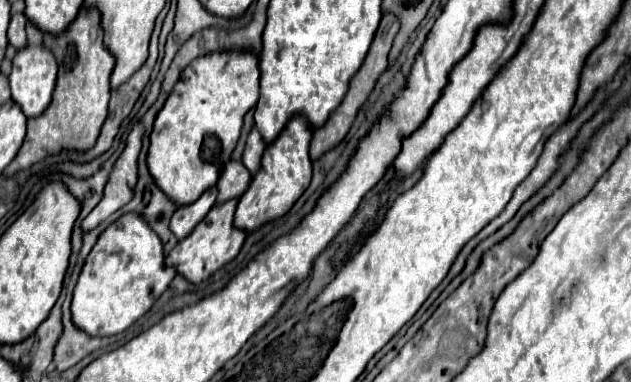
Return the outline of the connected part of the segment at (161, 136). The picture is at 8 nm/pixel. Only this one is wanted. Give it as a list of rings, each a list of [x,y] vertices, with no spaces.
[[[253,50],[245,52],[213,52],[195,58],[173,86],[165,106],[155,118],[151,132],[151,146],[147,154],[147,166],[157,186],[177,204],[189,204],[197,200],[205,190],[217,184],[217,178],[231,158],[231,152],[239,140],[243,116],[259,100],[259,56]]]

